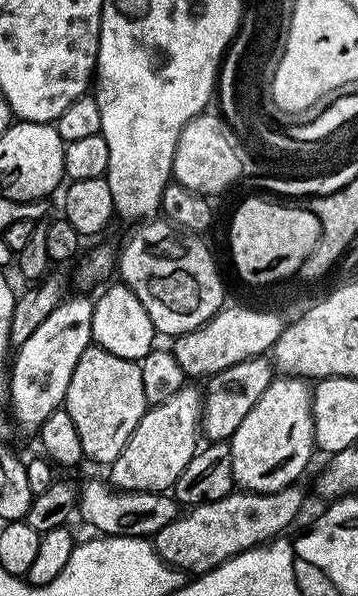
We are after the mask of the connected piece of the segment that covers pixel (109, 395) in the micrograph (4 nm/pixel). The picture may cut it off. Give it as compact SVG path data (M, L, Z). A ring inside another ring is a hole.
M97 346L88 347L80 354L80 362L72 370L72 382L68 382L64 410L76 422L82 454L87 461L95 460L103 466L113 464L128 438L132 438L132 430L136 430L147 407L140 363L116 358L116 354Z

